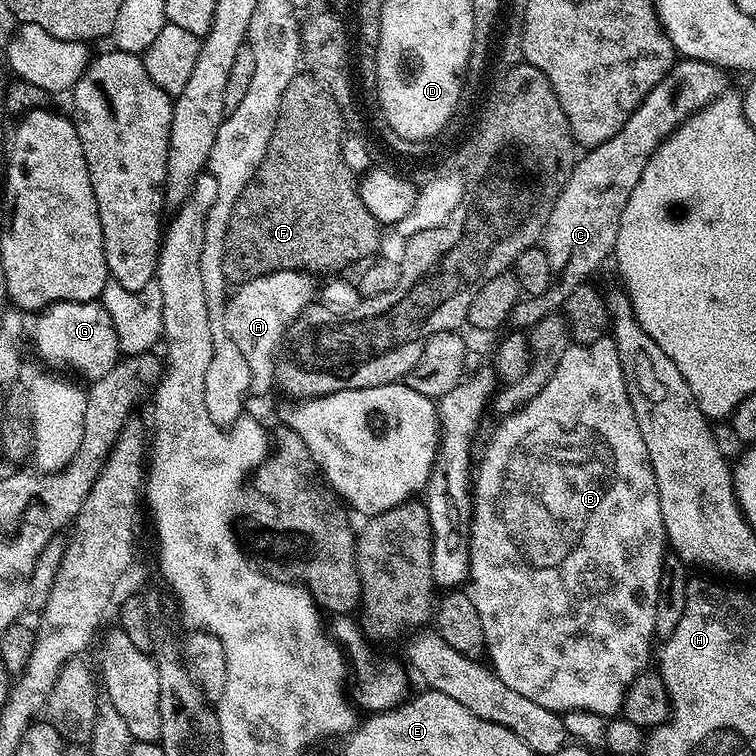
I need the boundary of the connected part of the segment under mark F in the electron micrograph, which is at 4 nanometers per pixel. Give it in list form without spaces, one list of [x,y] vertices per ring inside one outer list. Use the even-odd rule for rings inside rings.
[[[298,74],[292,79],[290,86],[286,86],[286,90],[282,94],[280,109],[277,111],[276,125],[273,126],[269,148],[266,150],[265,157],[262,158],[257,172],[253,174],[252,180],[242,190],[241,196],[234,204],[233,214],[230,216],[229,230],[226,232],[225,240],[225,257],[222,258],[222,267],[225,270],[229,285],[239,286],[259,276],[265,276],[271,272],[290,270],[291,268],[303,270],[309,274],[328,272],[331,268],[340,268],[343,264],[354,263],[355,260],[367,261],[372,256],[370,255],[371,252],[380,244],[382,226],[374,218],[374,214],[370,214],[370,210],[366,210],[366,206],[362,206],[357,177],[343,160],[343,138],[346,135],[344,121],[346,121],[345,117],[340,112],[334,98],[312,74]]]

